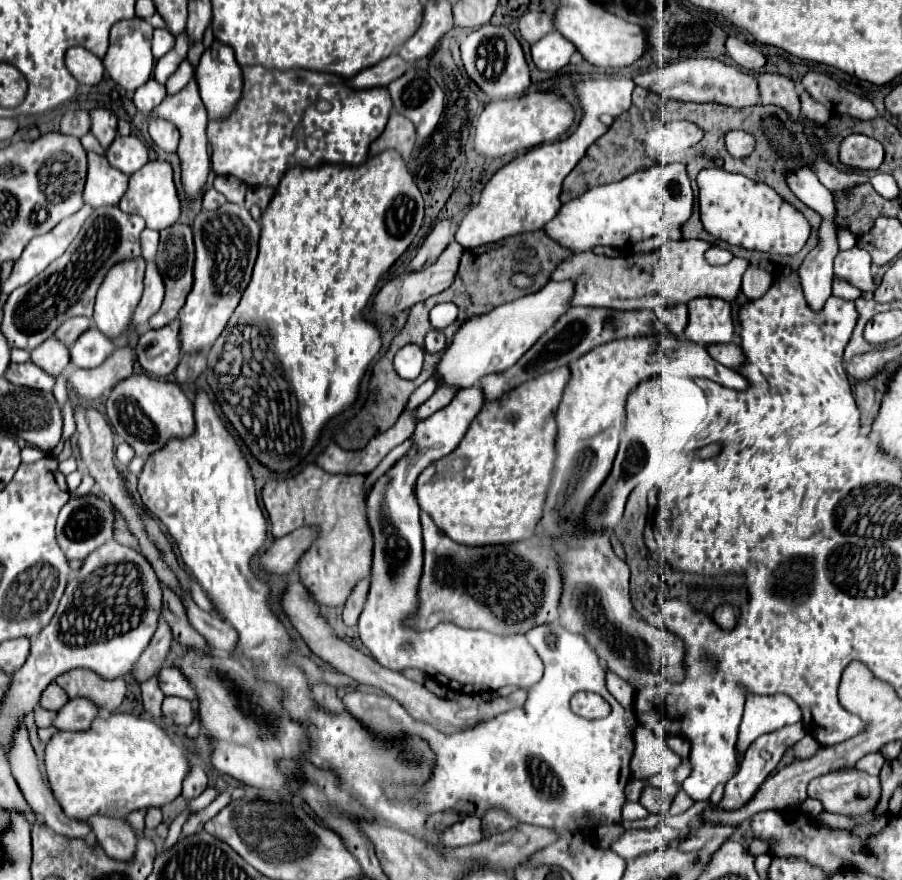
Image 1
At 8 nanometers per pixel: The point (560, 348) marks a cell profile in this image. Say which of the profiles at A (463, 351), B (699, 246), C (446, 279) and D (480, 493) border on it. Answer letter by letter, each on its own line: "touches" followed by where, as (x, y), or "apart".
A: touches (525, 351)
B: touches (610, 309)
C: apart
D: touches (526, 382)

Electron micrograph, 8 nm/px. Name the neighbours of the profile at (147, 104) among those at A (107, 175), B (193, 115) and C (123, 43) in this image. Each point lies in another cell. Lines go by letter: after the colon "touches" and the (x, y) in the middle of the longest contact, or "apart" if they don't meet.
A: apart
B: touches (157, 106)
C: touches (141, 85)

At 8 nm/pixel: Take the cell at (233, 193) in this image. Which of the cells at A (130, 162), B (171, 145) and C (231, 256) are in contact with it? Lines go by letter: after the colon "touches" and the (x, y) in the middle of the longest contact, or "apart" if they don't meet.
A: apart
B: apart
C: touches (235, 203)

